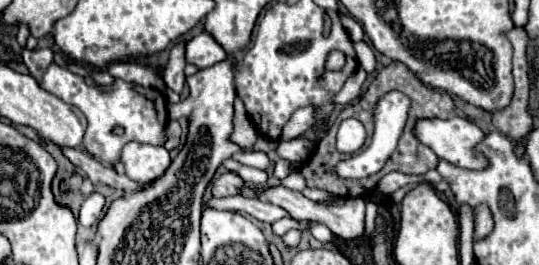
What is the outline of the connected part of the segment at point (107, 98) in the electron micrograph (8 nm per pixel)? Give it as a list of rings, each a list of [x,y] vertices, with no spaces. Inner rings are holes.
[[[52,62],[46,68],[46,72],[38,84],[46,92],[50,92],[50,94],[62,98],[64,102],[80,108],[80,112],[88,118],[88,128],[84,132],[82,146],[96,160],[102,160],[102,162],[108,162],[110,166],[114,166],[120,160],[120,152],[122,152],[124,144],[128,144],[132,140],[154,144],[154,146],[164,146],[164,142],[168,140],[168,136],[166,136],[166,124],[168,124],[166,98],[156,88],[144,88],[140,84],[128,84],[120,78],[114,78],[114,82],[108,86],[86,84],[84,76],[72,74],[68,68],[58,66],[56,62]],[[114,126],[122,126],[124,134],[114,136],[112,134]]]

